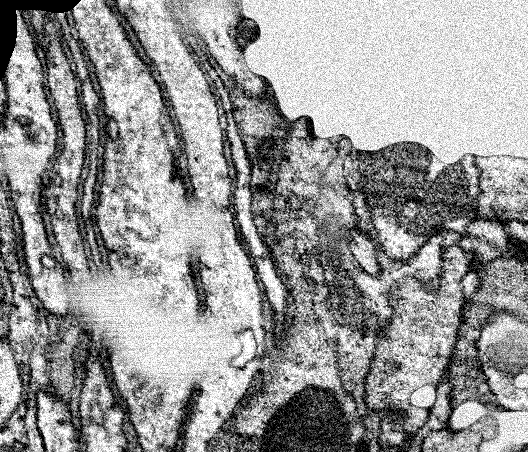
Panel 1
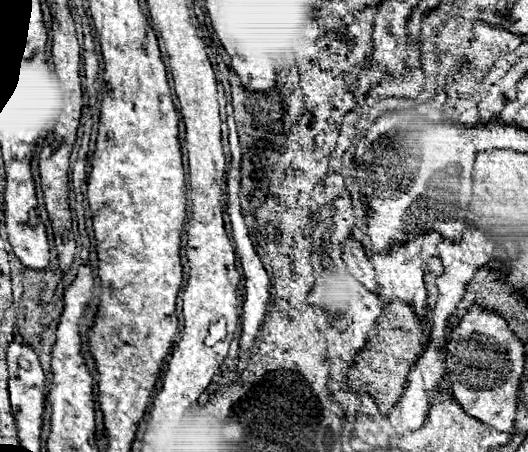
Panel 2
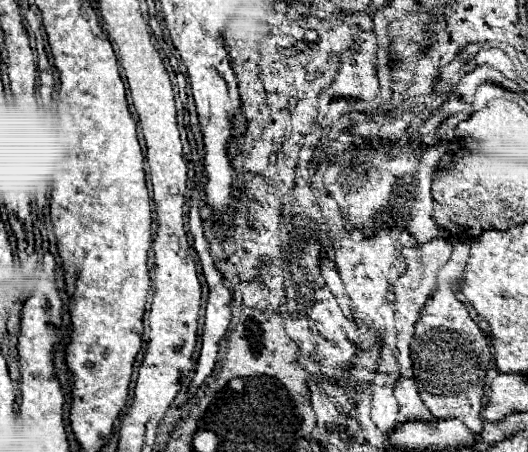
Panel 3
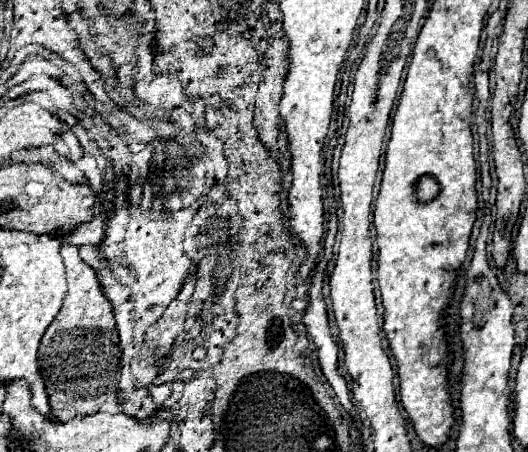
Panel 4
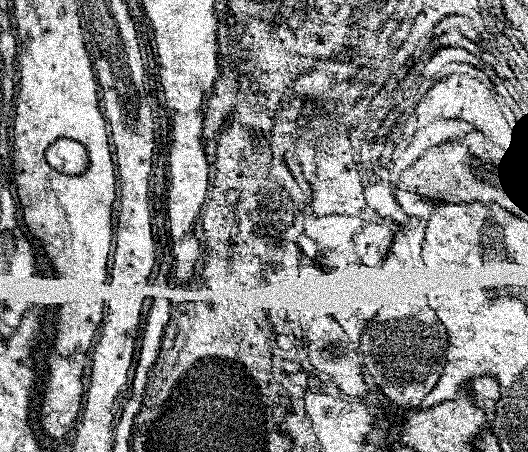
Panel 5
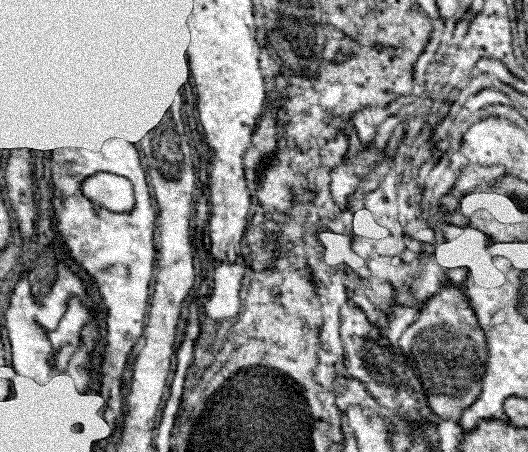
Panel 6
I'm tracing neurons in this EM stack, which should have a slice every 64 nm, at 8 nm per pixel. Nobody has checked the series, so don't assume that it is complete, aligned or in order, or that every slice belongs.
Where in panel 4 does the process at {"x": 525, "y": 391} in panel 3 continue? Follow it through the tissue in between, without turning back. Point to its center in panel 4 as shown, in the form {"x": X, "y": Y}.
{"x": 118, "y": 438}

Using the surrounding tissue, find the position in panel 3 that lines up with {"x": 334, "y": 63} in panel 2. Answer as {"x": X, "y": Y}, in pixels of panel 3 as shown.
{"x": 290, "y": 71}

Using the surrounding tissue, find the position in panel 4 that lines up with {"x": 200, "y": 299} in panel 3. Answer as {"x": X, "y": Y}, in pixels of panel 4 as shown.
{"x": 327, "y": 299}

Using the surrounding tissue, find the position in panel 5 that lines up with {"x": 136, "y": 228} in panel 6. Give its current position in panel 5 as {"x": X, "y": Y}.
{"x": 97, "y": 196}

